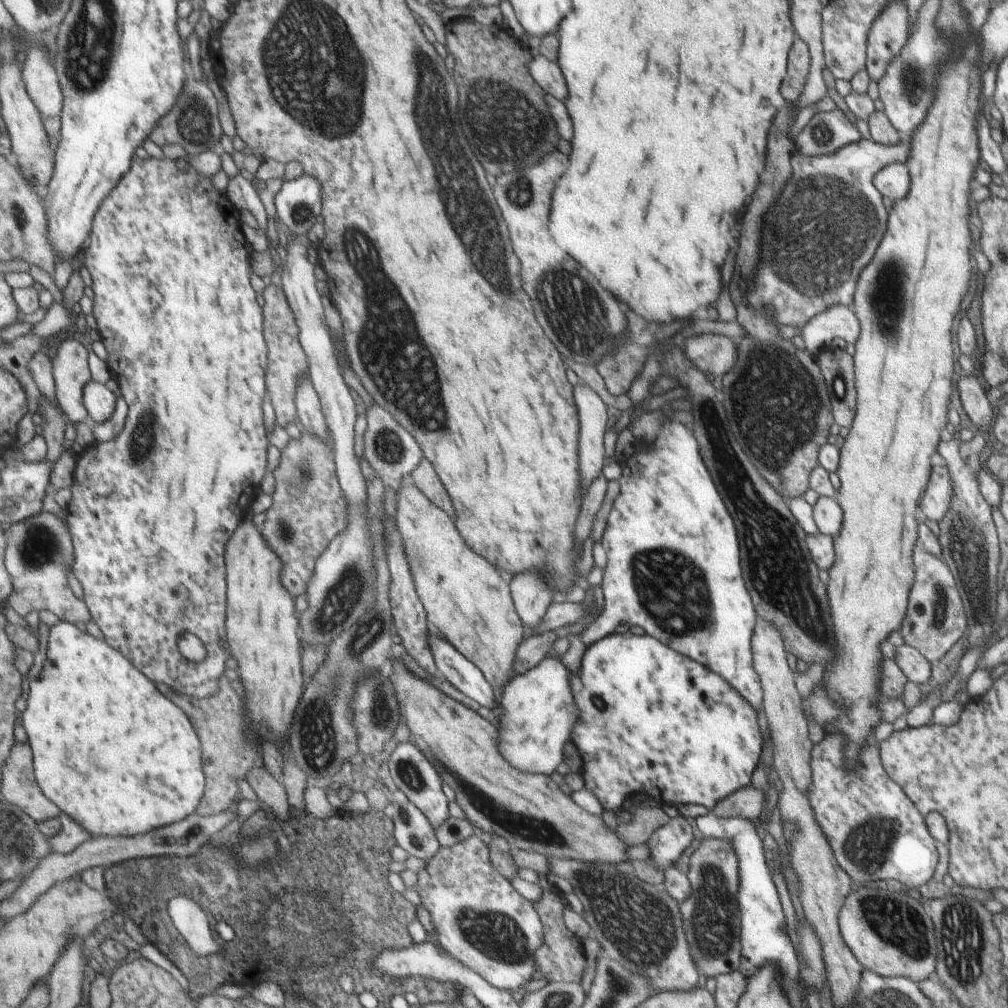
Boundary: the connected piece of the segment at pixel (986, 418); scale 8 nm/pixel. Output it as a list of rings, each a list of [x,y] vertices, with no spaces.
[[[973,375],[961,376],[956,387],[967,418],[976,426],[977,430],[983,432],[995,414],[989,396],[985,394]]]

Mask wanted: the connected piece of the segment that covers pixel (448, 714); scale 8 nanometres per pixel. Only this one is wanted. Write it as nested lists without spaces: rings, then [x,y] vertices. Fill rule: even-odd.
[[[401,658],[393,660],[391,668],[393,669],[393,672],[391,672],[391,676],[388,677],[389,682],[395,686],[395,695],[398,698],[399,708],[401,708],[400,714],[403,714],[404,724],[407,726],[407,731],[409,731],[410,734],[410,742],[421,752],[421,754],[423,754],[423,756],[425,756],[425,758],[427,758],[427,762],[429,762],[429,764],[433,766],[433,770],[437,772],[437,777],[441,780],[441,783],[453,790],[453,794],[455,794],[453,801],[463,811],[465,819],[477,833],[503,837],[510,847],[521,849],[523,851],[531,850],[543,855],[546,858],[565,858],[587,863],[605,863],[609,865],[615,865],[625,860],[629,860],[626,854],[628,848],[627,844],[623,842],[617,834],[615,834],[616,830],[612,830],[604,824],[601,816],[598,814],[589,814],[589,812],[577,806],[577,804],[571,800],[570,796],[563,794],[561,790],[559,790],[559,786],[551,780],[549,775],[527,774],[527,772],[517,770],[517,768],[511,766],[511,764],[503,758],[501,752],[498,750],[499,742],[496,728],[491,726],[487,720],[483,720],[479,714],[476,714],[473,710],[469,710],[467,706],[463,706],[463,704],[455,702],[455,700],[452,700],[449,696],[445,696],[443,692],[439,692],[439,690],[437,690],[435,686],[431,686],[429,682],[420,680],[417,676],[415,676],[415,674],[411,674],[411,672],[403,666]]]

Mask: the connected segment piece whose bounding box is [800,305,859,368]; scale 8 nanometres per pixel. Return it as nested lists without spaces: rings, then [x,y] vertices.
[[[833,305],[824,310],[823,314],[817,314],[815,318],[806,322],[800,337],[804,349],[809,351],[819,368],[817,362],[819,352],[836,348],[831,345],[833,338],[841,338],[847,344],[853,344],[857,340],[857,334],[859,334],[859,324],[853,316],[852,309],[843,305]]]

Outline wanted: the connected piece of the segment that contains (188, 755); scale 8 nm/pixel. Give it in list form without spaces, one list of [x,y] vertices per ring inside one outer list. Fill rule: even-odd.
[[[61,621],[49,629],[48,652],[40,675],[29,684],[31,692],[29,706],[25,712],[23,726],[26,734],[29,734],[29,742],[35,750],[35,773],[41,790],[45,792],[51,802],[58,804],[62,812],[67,812],[71,818],[81,822],[81,826],[91,832],[93,837],[99,836],[137,836],[147,834],[151,830],[164,828],[180,822],[197,813],[199,804],[205,794],[205,772],[203,772],[202,742],[198,738],[194,724],[181,707],[174,704],[166,695],[159,691],[158,684],[147,678],[141,670],[137,670],[127,656],[121,654],[121,650],[115,650],[104,639],[94,638],[75,624]]]

